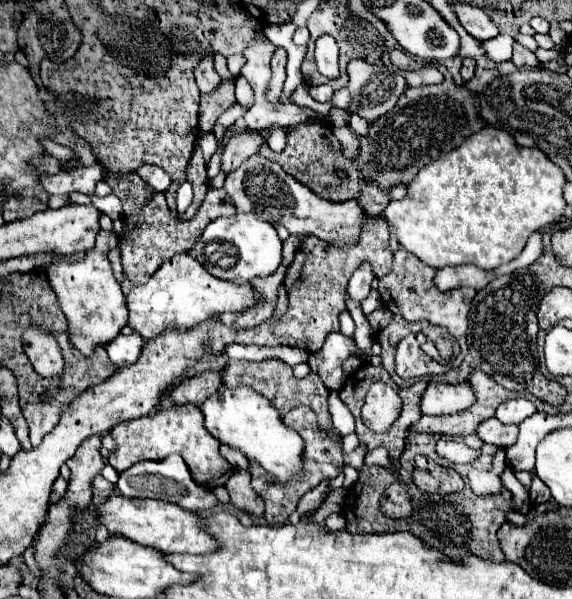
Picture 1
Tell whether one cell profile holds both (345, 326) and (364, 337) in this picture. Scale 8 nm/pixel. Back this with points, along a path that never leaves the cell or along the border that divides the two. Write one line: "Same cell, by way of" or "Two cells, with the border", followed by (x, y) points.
Two cells, with the border (346, 310), (350, 312), (350, 315), (352, 316), (352, 319), (355, 323), (355, 331), (353, 338)

